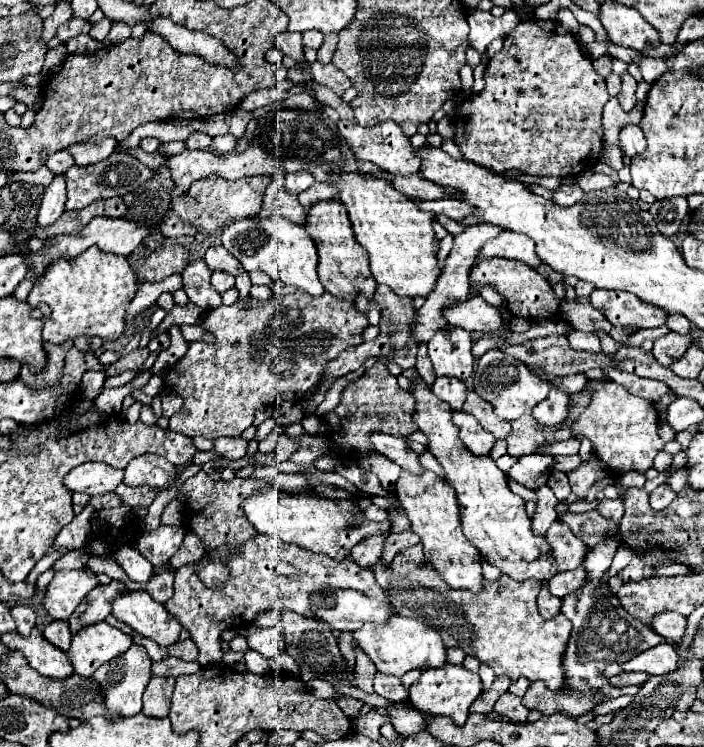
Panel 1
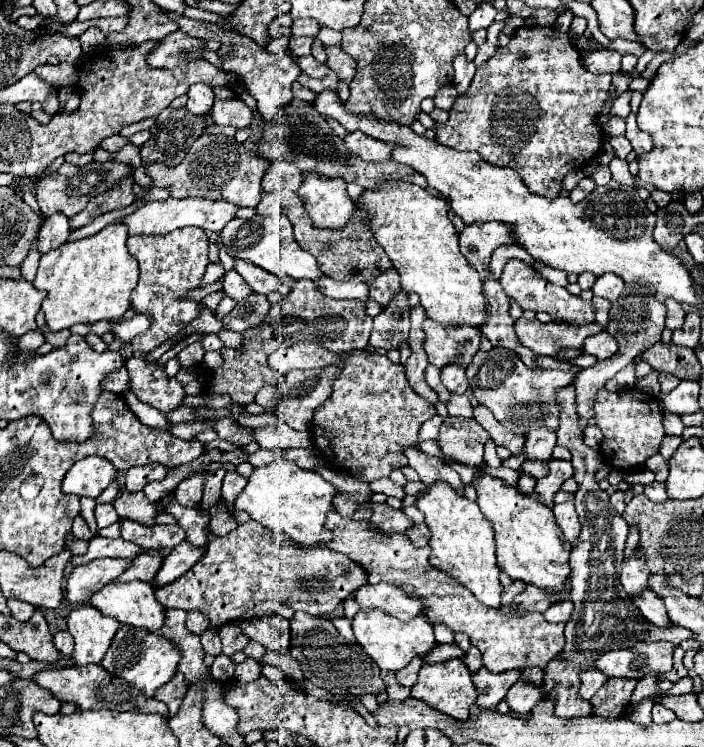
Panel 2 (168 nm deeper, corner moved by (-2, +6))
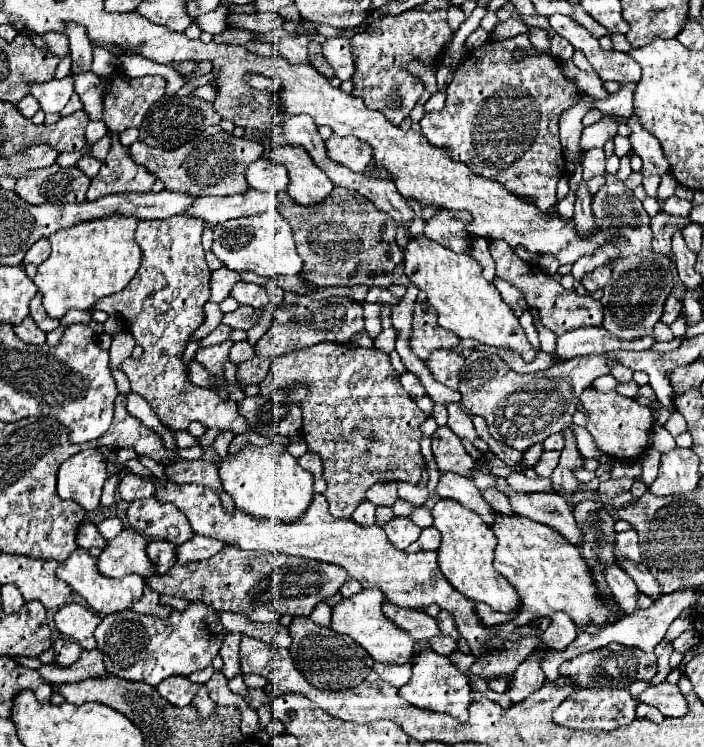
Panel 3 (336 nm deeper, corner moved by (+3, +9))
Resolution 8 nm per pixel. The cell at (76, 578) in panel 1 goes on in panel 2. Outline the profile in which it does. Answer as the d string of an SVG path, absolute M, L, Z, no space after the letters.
M100 558L100 560L90 560L88 564L76 566L64 588L64 596L70 604L84 604L90 600L90 596L106 586L108 582L116 580L118 574L122 574L130 566L130 562L122 562L116 558Z

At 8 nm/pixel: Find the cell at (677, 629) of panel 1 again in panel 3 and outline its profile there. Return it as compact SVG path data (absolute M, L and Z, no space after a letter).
M605 565L603 567L603 575L605 581L613 593L613 597L621 603L625 613L631 613L637 609L637 587L635 583L631 583L631 577L619 567L619 565Z

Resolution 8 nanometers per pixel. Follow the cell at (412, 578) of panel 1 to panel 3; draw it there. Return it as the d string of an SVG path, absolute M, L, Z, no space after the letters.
M153 477L155 483L155 499L159 503L173 503L191 523L193 531L197 535L213 537L225 543L233 543L245 551L269 551L269 553L283 553L283 555L297 555L305 559L317 559L323 563L333 563L343 567L349 577L357 579L363 587L379 587L389 603L395 603L399 607L427 607L431 603L437 603L441 609L449 611L457 623L457 629L463 639L467 639L471 653L475 657L481 657L487 653L487 649L501 647L507 639L519 639L527 633L531 633L531 627L517 627L513 631L499 631L495 637L489 637L489 627L483 627L479 617L475 615L473 603L459 595L447 583L445 575L441 573L437 565L435 551L417 551L407 553L391 547L385 531L377 525L361 527L353 523L351 519L333 519L333 515L327 511L327 501L323 495L313 495L311 505L307 511L291 523L283 523L277 519L257 519L251 517L239 509L227 511L219 499L219 493L215 489L203 487L203 485L177 485L173 481L159 481Z

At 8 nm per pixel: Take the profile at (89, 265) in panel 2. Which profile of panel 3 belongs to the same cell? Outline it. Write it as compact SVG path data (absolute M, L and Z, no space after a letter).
M109 215L103 219L91 219L91 221L81 221L75 227L59 229L55 235L49 237L49 243L53 247L49 259L39 265L39 273L33 279L37 289L43 293L43 305L45 311L53 319L61 319L69 309L91 309L97 299L113 295L127 287L127 283L135 277L135 273L141 267L141 257L143 251L135 241L135 229L137 229L139 219L137 217L127 217L127 215Z

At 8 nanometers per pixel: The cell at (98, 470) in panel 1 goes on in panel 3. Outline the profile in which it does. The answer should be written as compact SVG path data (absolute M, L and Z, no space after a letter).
M87 449L61 463L57 471L57 493L61 499L79 503L89 513L99 507L105 479L105 457L97 449Z

